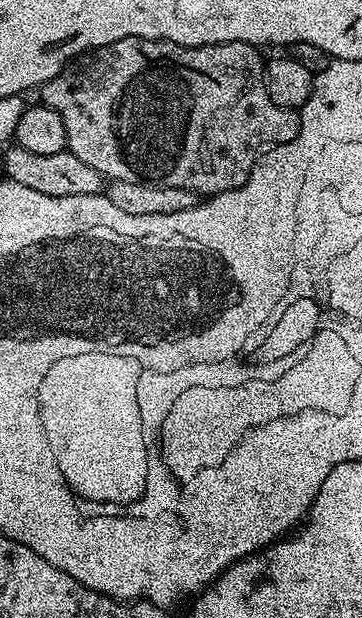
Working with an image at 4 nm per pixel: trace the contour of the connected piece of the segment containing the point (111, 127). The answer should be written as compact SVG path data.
M124 38L115 40L95 50L86 50L84 54L66 62L65 67L42 86L42 100L59 116L63 116L63 128L67 128L67 149L79 156L83 164L91 164L102 179L127 182L152 182L155 186L167 188L187 188L198 196L222 194L239 188L247 180L251 168L257 163L259 155L266 148L293 138L301 127L301 115L296 109L277 107L271 100L266 86L266 67L261 60L262 51L246 42L220 42L214 46L180 46L174 42L156 42L150 38Z

